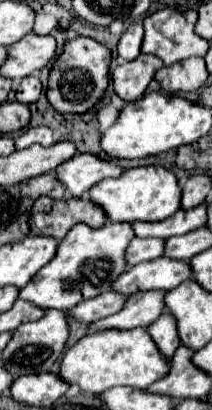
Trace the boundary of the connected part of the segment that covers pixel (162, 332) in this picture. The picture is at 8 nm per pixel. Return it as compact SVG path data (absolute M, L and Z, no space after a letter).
M163 313L155 323L151 323L147 327L149 335L153 337L153 341L157 343L159 351L165 355L165 357L173 357L175 349L181 345L179 341L179 335L175 333L175 317L171 317L171 313Z

